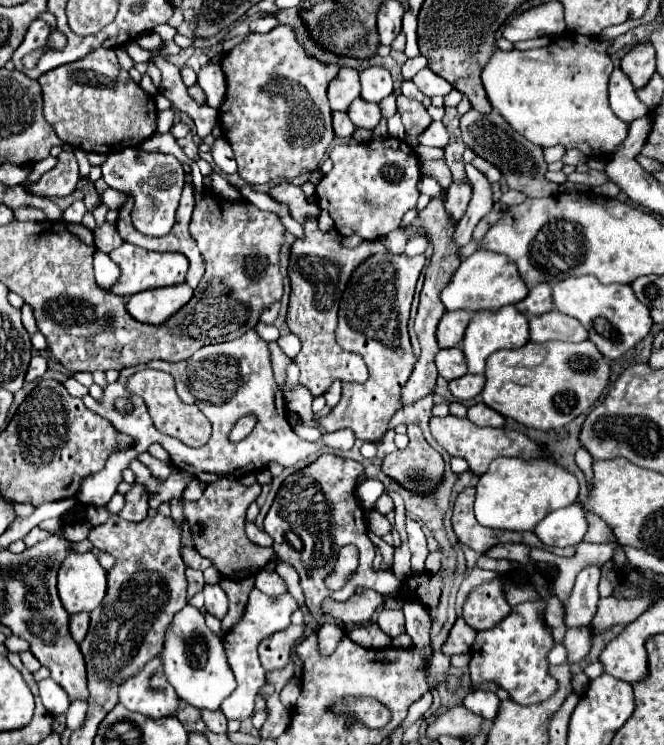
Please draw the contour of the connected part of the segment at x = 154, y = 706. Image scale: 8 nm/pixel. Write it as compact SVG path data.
M153 658L145 664L143 672L127 678L119 688L119 702L131 710L151 718L175 714L179 698L167 678L163 676L161 660Z

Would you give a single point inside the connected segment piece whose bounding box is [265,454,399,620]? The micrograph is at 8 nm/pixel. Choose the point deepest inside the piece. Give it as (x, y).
(315, 514)

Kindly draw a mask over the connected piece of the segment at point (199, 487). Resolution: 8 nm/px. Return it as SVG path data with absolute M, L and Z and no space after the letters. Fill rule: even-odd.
M194 478L183 491L182 498L189 501L198 500L202 496L206 486L206 484Z

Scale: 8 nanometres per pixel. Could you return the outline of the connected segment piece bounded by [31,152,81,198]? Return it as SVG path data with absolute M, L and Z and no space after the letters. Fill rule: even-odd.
M61 152L57 158L57 166L43 174L43 178L31 186L31 192L37 196L69 196L75 192L77 182L79 182L79 168L73 152Z

